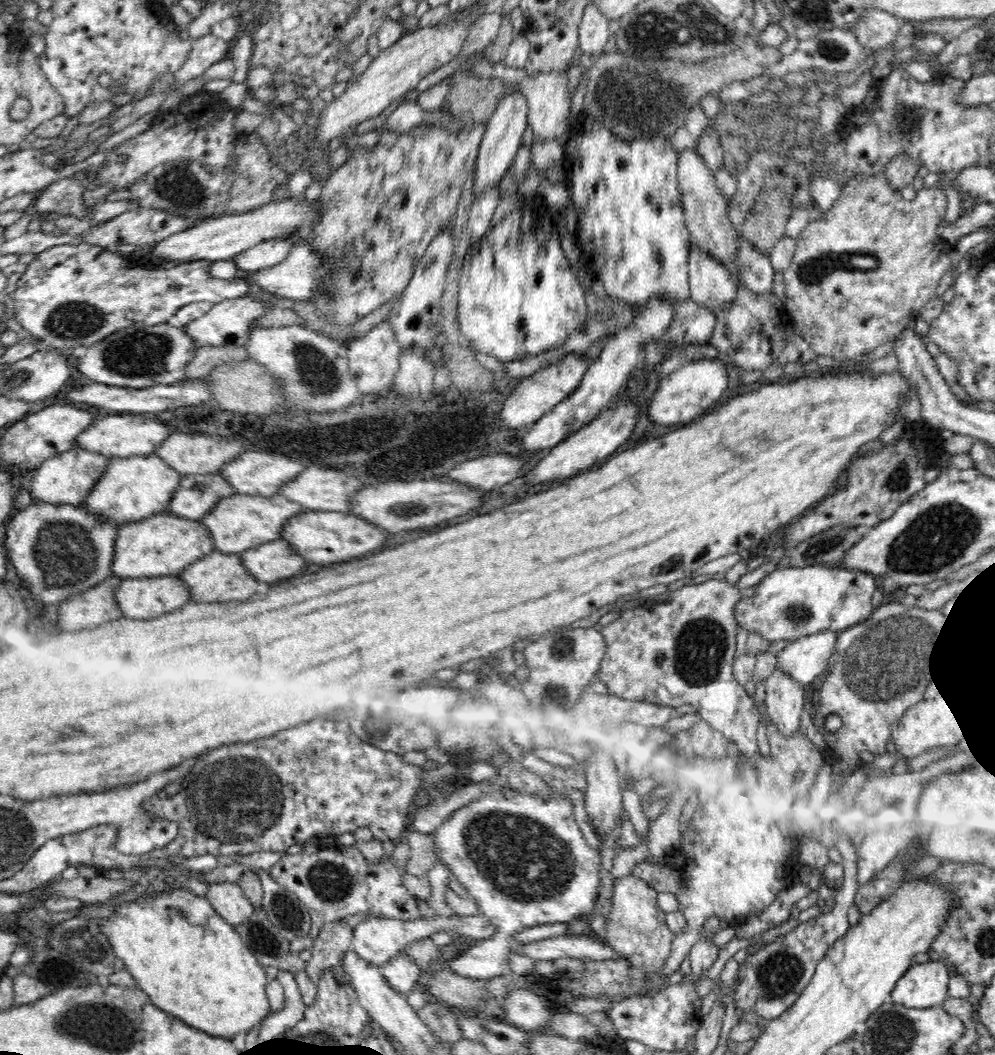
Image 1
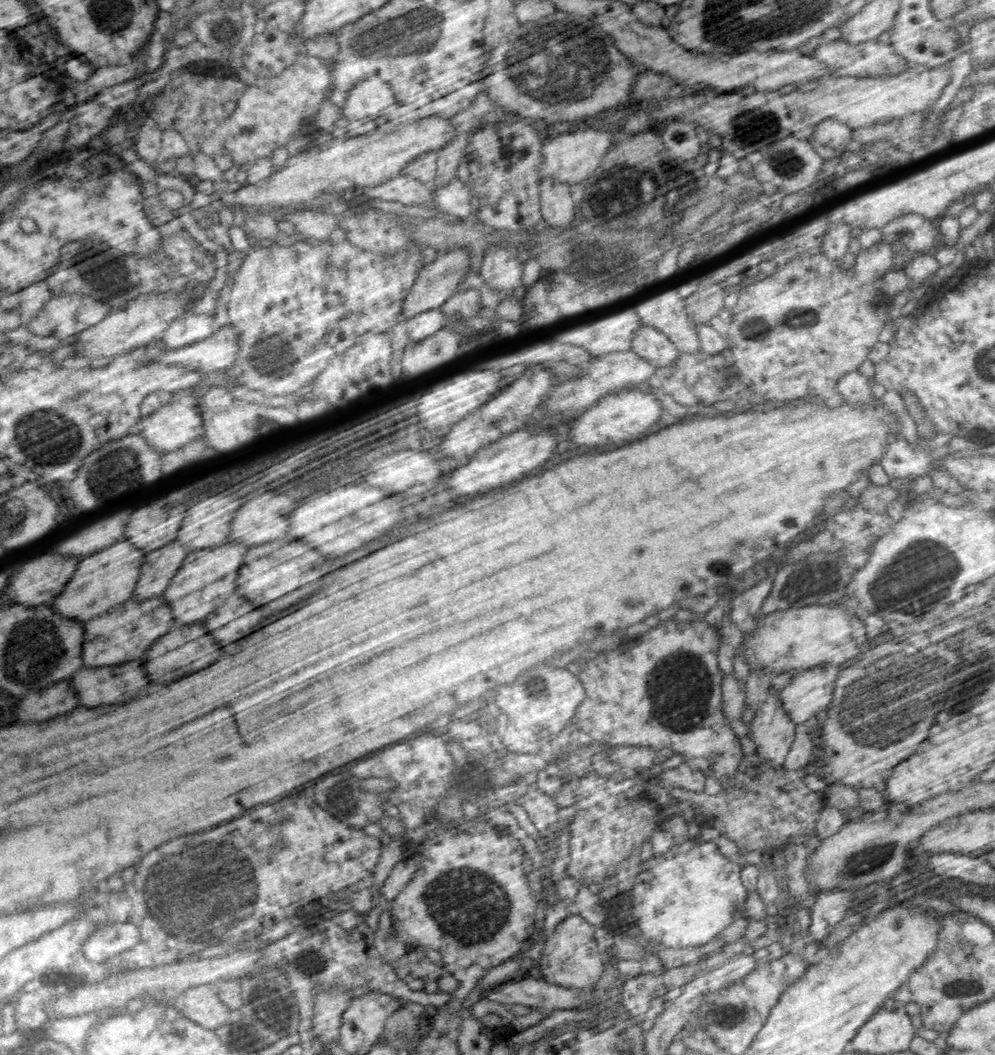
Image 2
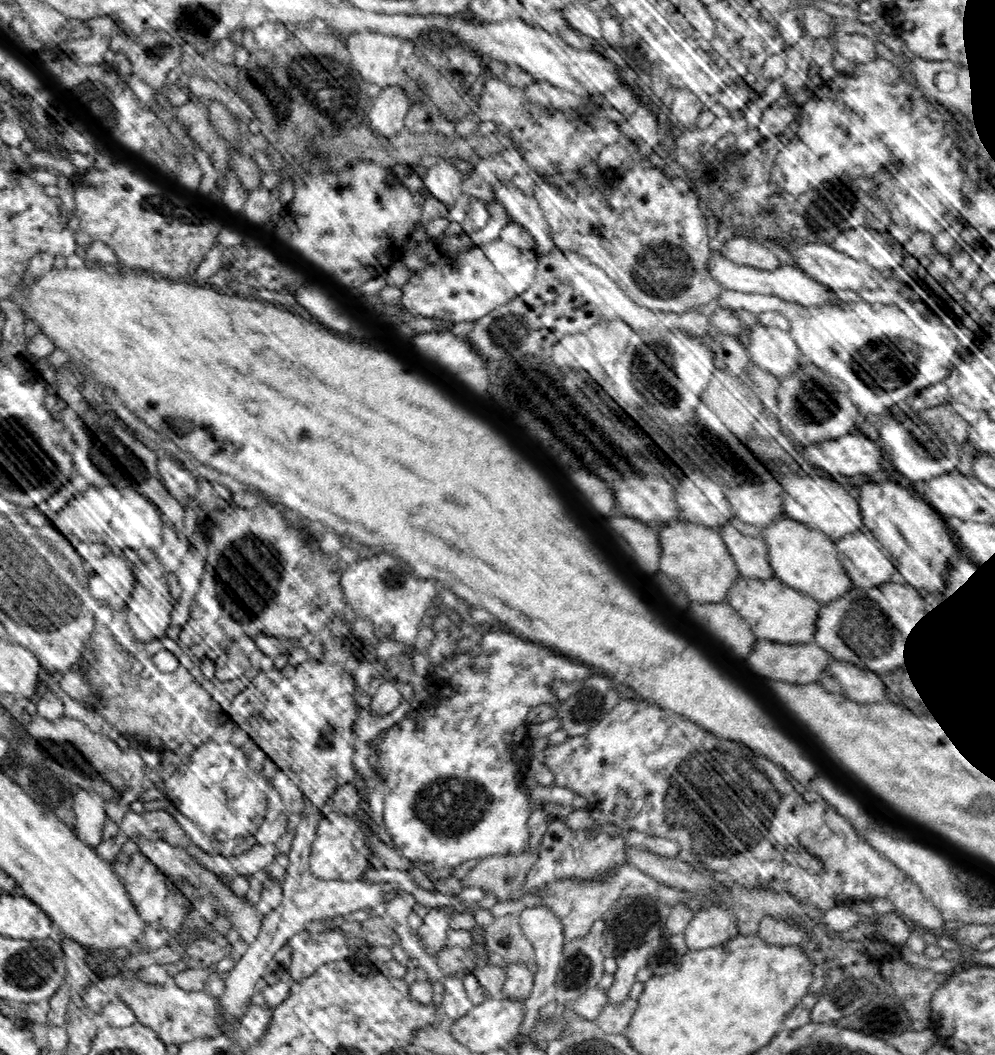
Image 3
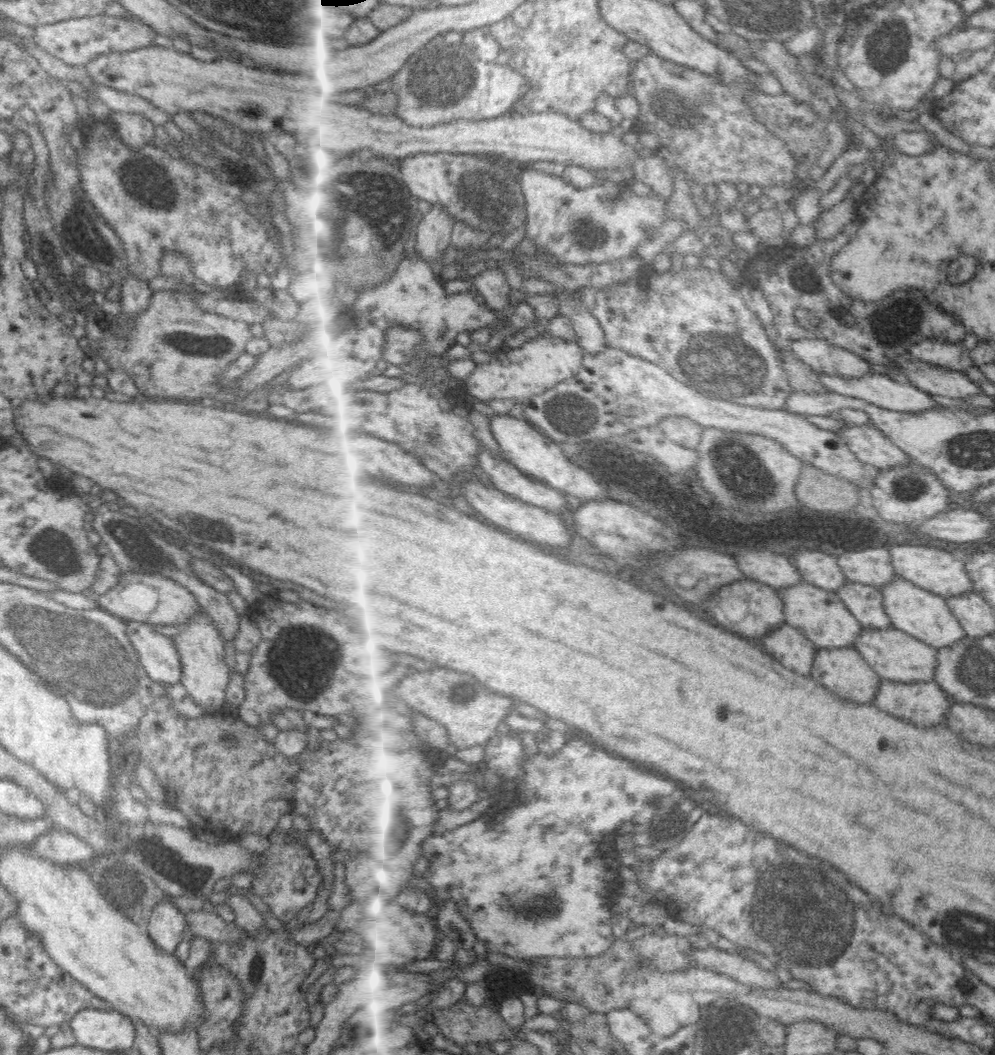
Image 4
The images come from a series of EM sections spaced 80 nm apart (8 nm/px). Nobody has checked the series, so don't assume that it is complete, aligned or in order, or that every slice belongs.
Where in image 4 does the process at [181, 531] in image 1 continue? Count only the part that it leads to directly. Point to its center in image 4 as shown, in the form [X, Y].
[894, 655]

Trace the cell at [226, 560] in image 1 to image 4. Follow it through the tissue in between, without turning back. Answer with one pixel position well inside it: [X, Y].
[841, 670]

